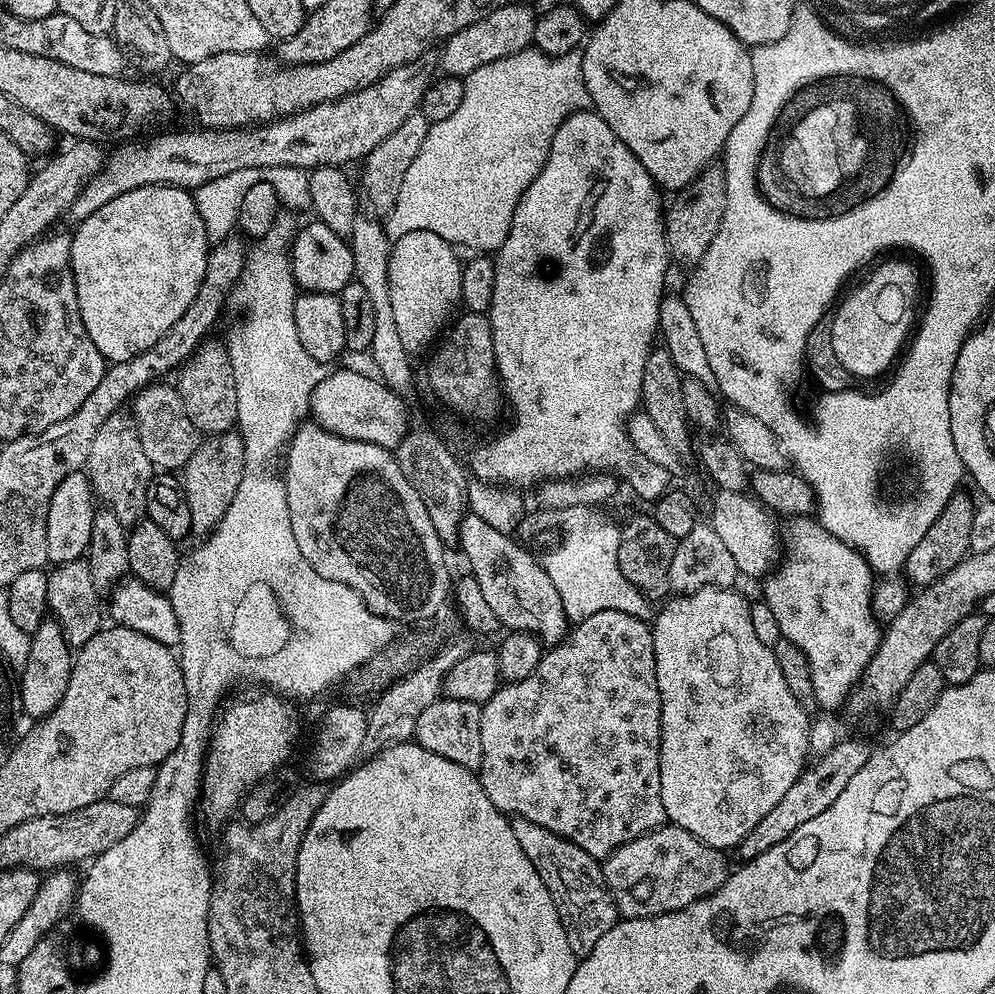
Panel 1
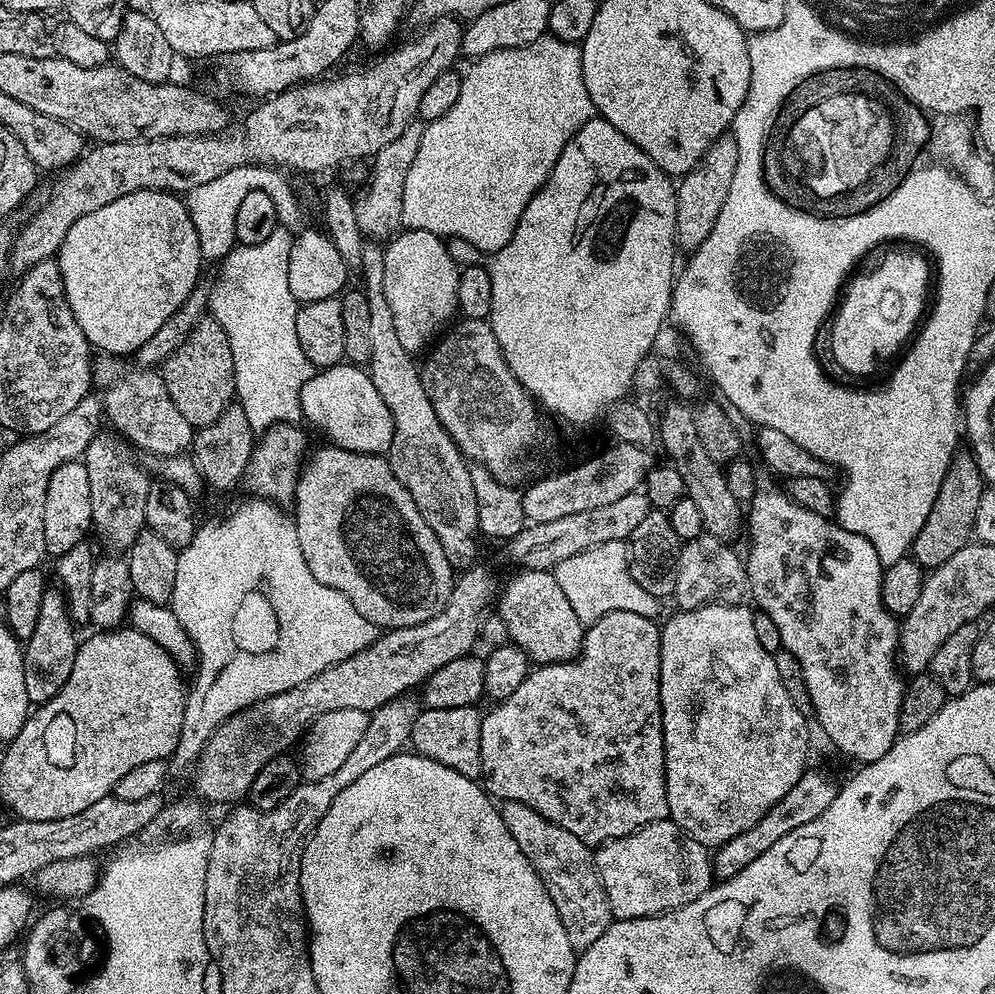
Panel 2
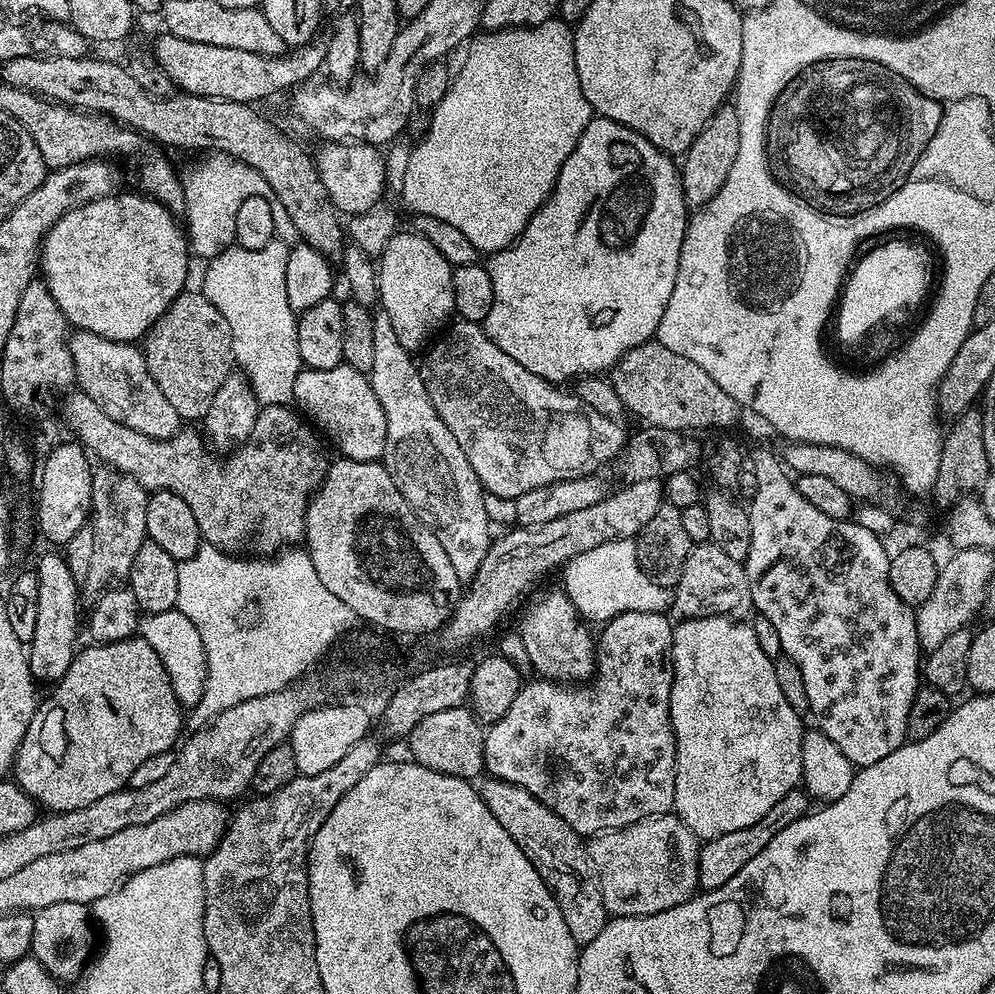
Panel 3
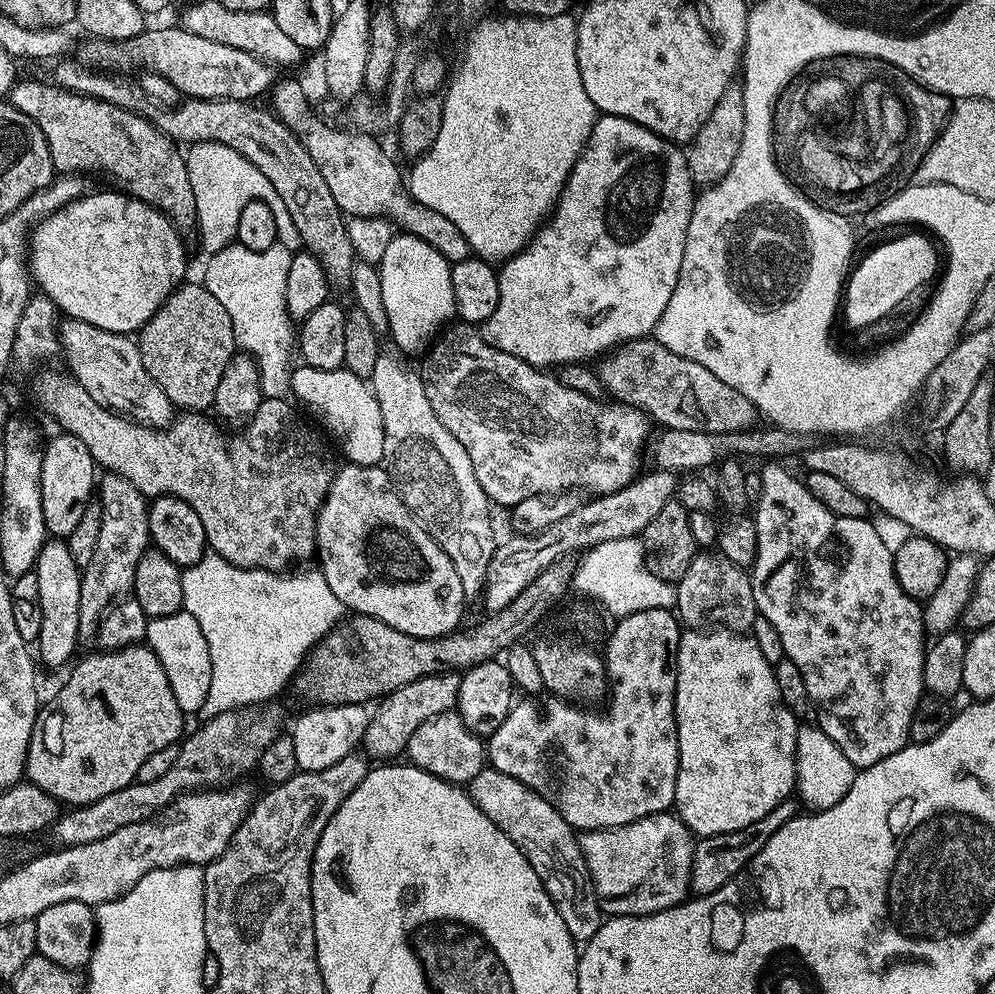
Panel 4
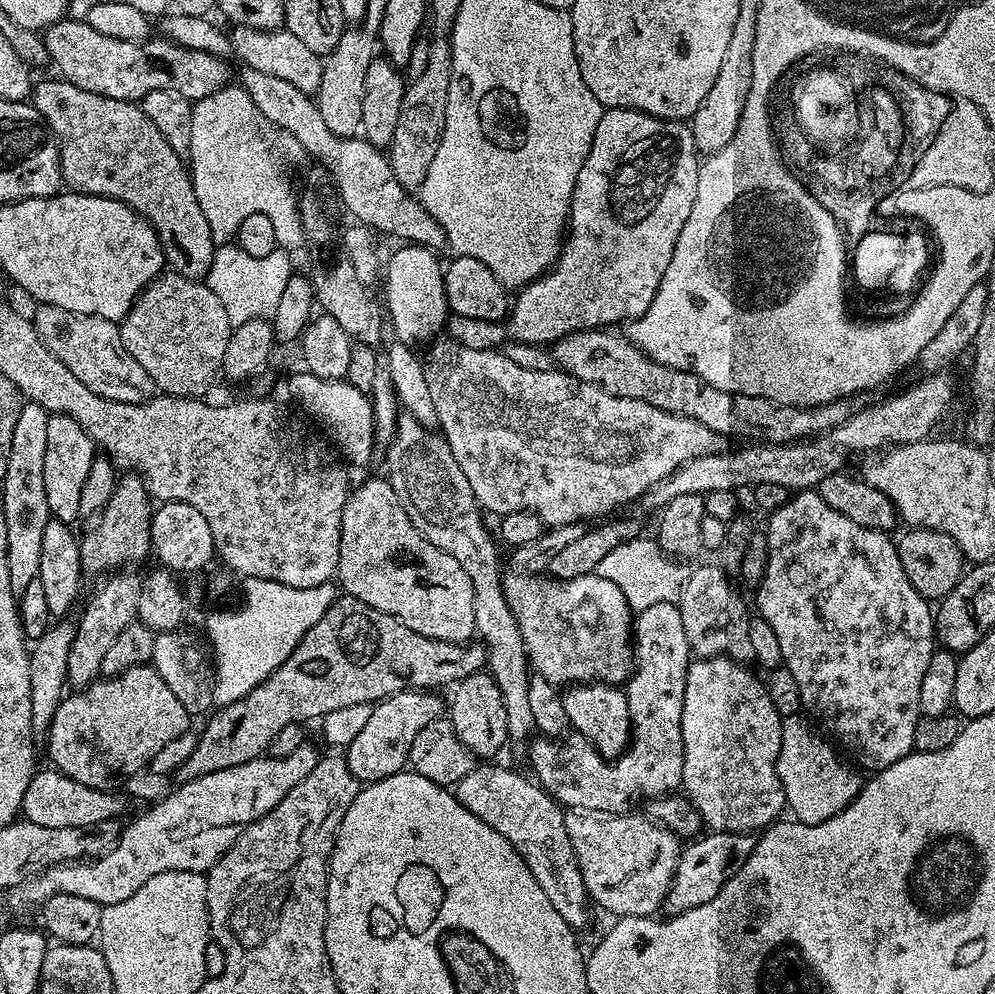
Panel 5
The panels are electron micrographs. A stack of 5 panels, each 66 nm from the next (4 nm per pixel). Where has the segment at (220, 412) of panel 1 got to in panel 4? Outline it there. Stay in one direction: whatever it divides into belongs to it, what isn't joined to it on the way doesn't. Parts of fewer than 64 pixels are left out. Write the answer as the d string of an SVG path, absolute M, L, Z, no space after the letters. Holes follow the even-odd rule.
M188 283L173 287L156 313L143 324L138 332L138 347L142 366L146 366L150 378L158 382L173 406L180 410L208 410L215 402L215 390L222 379L223 371L232 362L237 351L236 331L230 322L230 314L226 314L226 309L222 307L222 302L218 302L218 298L214 298L214 294L210 294L203 283Z

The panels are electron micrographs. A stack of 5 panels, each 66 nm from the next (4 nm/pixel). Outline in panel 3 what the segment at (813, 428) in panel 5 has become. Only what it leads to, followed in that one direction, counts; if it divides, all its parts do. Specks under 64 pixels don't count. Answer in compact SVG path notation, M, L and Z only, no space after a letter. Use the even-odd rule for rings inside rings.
M656 338L627 352L611 369L610 383L621 405L653 428L683 433L692 430L688 428L732 428L742 413L741 404L722 390L698 362L674 354L674 350L662 346Z

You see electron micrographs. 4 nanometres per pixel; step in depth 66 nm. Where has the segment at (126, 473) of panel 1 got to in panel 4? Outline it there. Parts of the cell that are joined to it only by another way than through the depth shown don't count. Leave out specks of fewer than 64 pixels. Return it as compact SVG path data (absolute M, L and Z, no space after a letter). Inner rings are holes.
M105 471L98 480L98 503L102 506L102 530L98 546L88 564L83 565L78 602L78 634L86 642L100 631L101 621L117 602L132 592L138 562L150 548L148 534L149 501L126 478Z

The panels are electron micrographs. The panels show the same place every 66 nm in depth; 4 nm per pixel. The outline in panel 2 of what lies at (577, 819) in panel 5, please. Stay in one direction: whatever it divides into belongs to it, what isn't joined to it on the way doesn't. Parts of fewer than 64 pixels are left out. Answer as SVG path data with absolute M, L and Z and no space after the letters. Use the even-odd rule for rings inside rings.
M655 820L595 849L596 872L618 920L659 916L686 902L694 902L714 883L709 849L671 820Z

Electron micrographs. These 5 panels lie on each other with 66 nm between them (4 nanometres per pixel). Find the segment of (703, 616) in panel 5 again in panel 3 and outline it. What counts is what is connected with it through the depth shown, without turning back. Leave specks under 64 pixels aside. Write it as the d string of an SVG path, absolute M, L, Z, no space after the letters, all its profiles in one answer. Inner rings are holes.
M711 542L697 544L689 552L686 562L682 565L680 581L674 589L674 608L680 611L684 618L695 618L697 616L728 616L731 620L747 621L753 615L752 588L748 584L748 573L739 560L729 558L723 550Z

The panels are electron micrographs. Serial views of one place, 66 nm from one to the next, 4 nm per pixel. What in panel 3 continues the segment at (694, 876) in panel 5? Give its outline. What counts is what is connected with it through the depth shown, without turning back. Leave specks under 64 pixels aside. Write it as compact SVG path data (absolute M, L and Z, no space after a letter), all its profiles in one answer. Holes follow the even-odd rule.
M798 786L790 790L790 794L782 798L782 802L776 803L770 810L770 814L758 818L754 826L733 830L730 834L718 834L718 838L703 841L700 846L699 887L704 890L721 888L726 882L730 882L730 878L734 878L734 874L738 874L738 870L742 870L742 866L746 866L746 862L750 862L750 858L754 858L754 854L758 854L758 850L762 850L762 846L766 846L766 842L774 838L774 834L790 826L790 822L798 822L798 818L808 815L809 811L810 797L803 787Z

